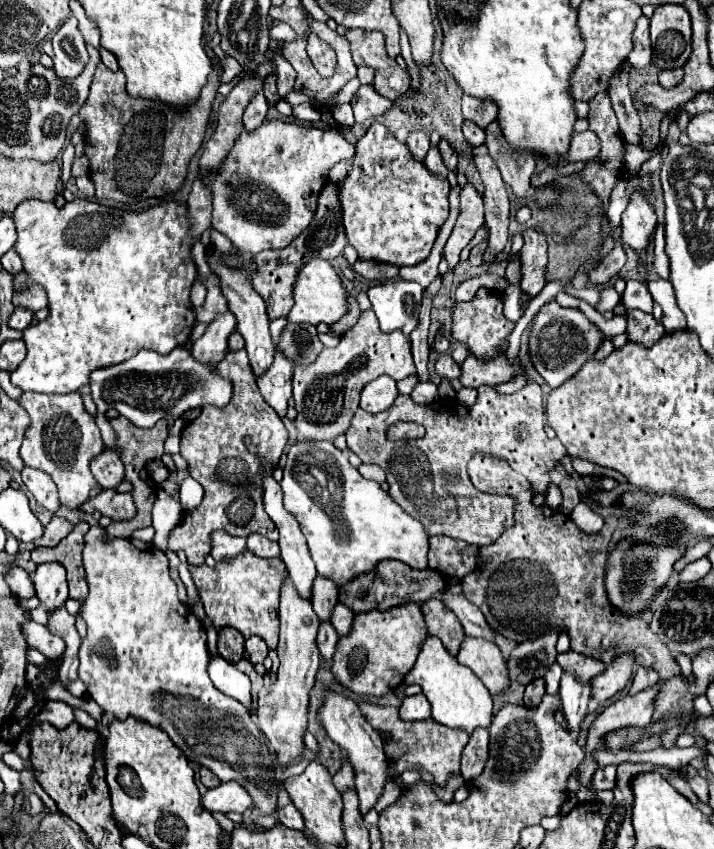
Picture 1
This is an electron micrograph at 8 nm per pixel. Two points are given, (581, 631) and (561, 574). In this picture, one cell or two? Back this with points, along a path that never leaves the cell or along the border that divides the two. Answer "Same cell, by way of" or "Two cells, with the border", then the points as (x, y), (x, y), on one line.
Same cell, by way of (583, 630), (589, 607)

